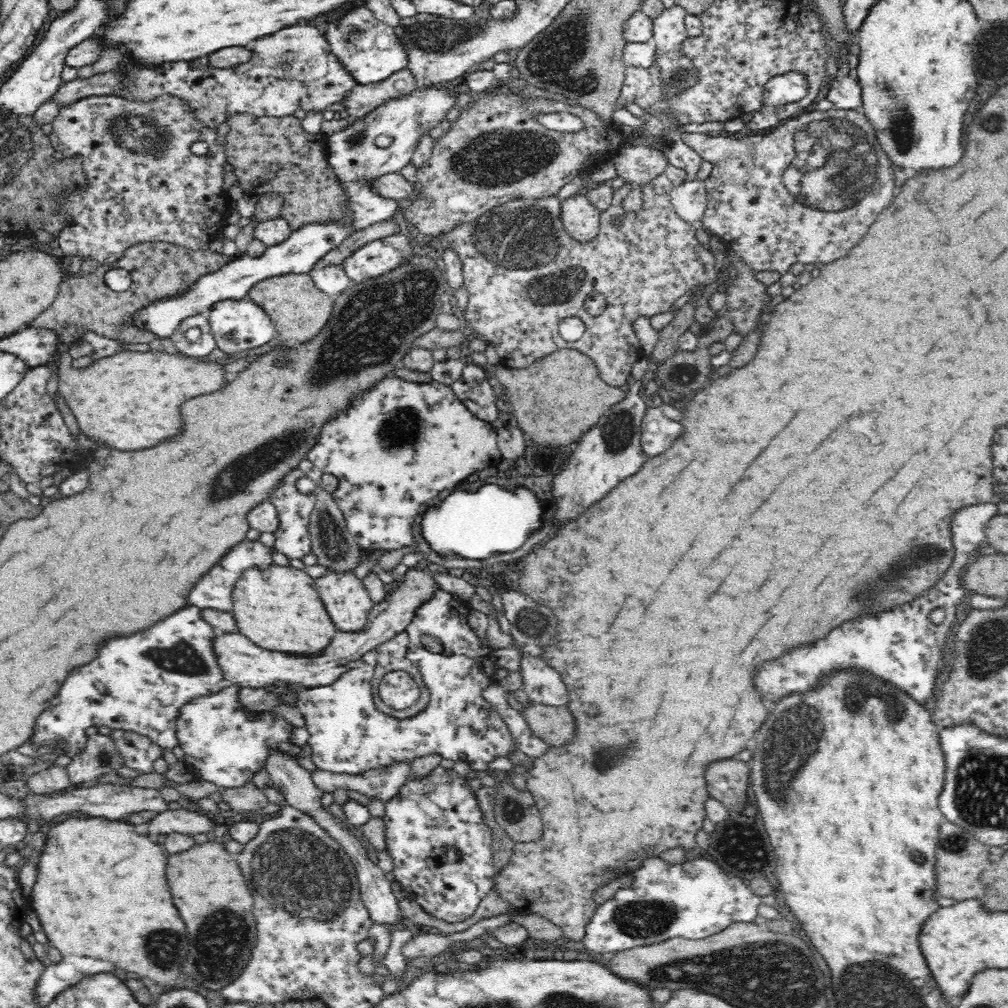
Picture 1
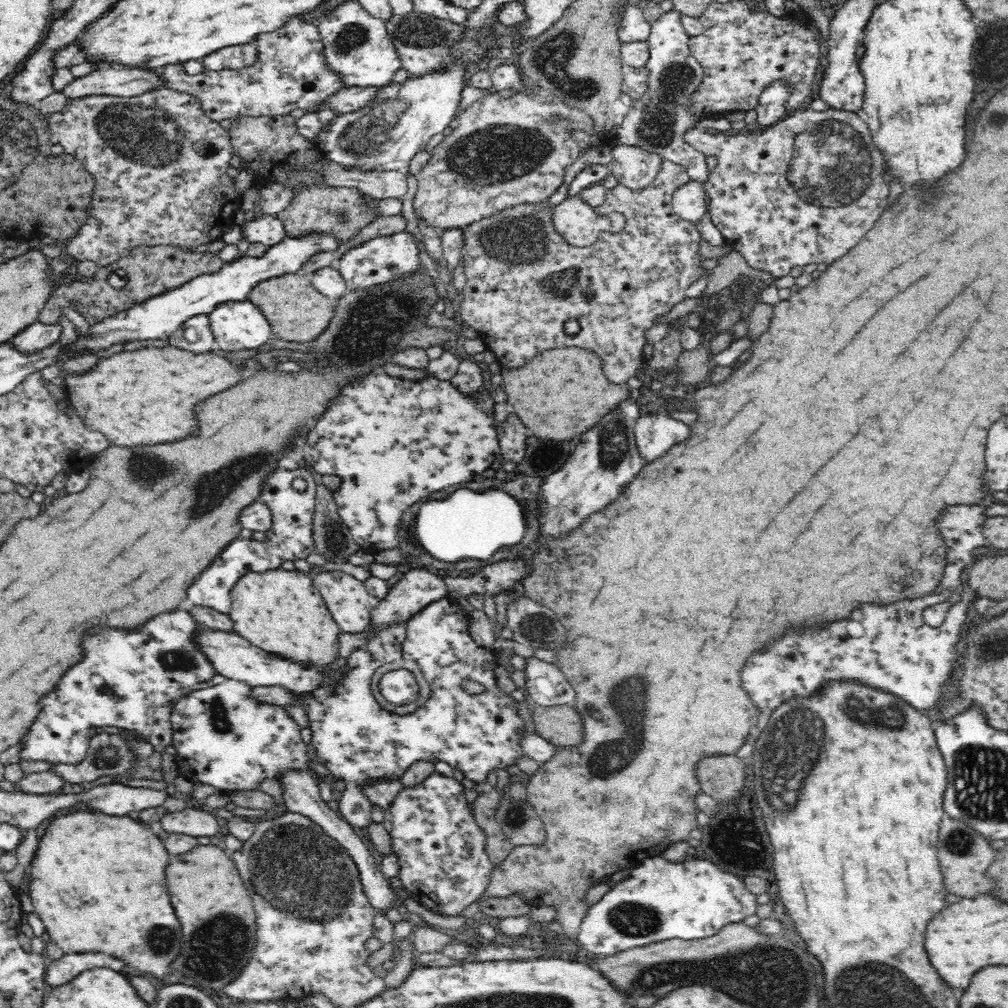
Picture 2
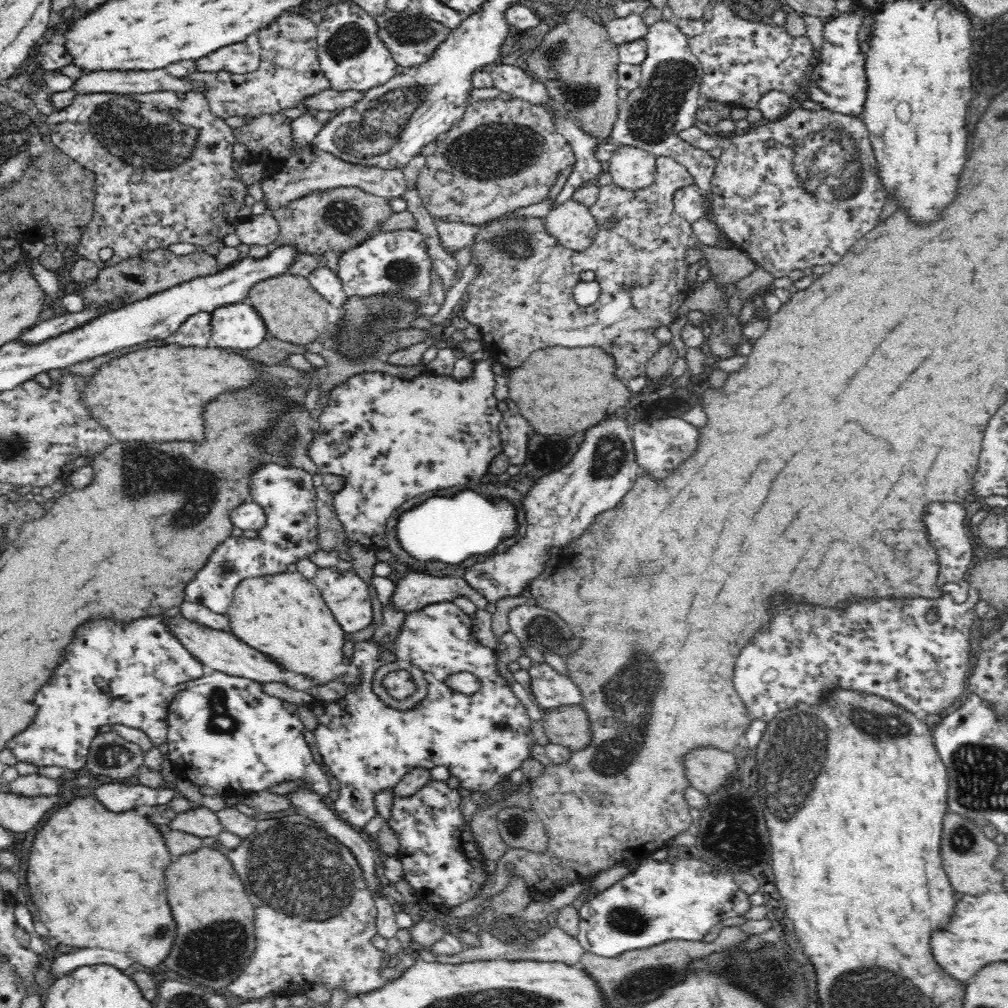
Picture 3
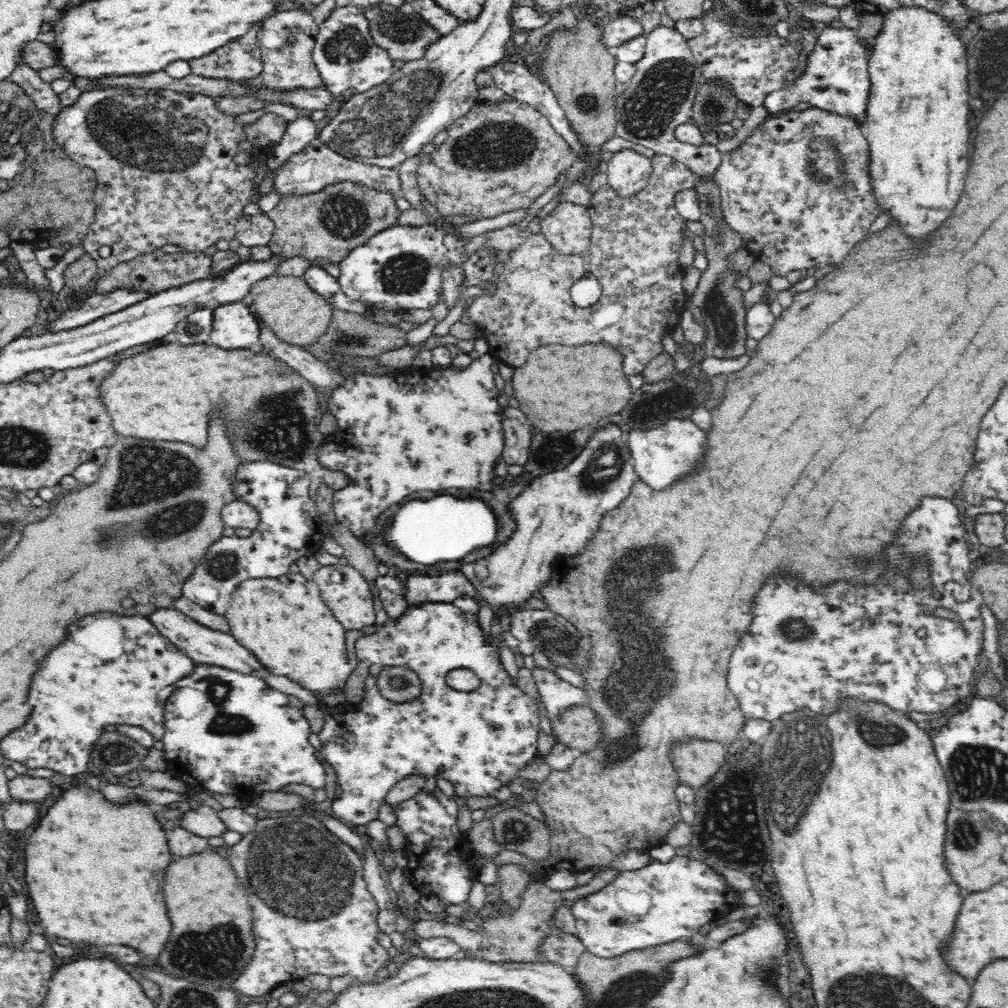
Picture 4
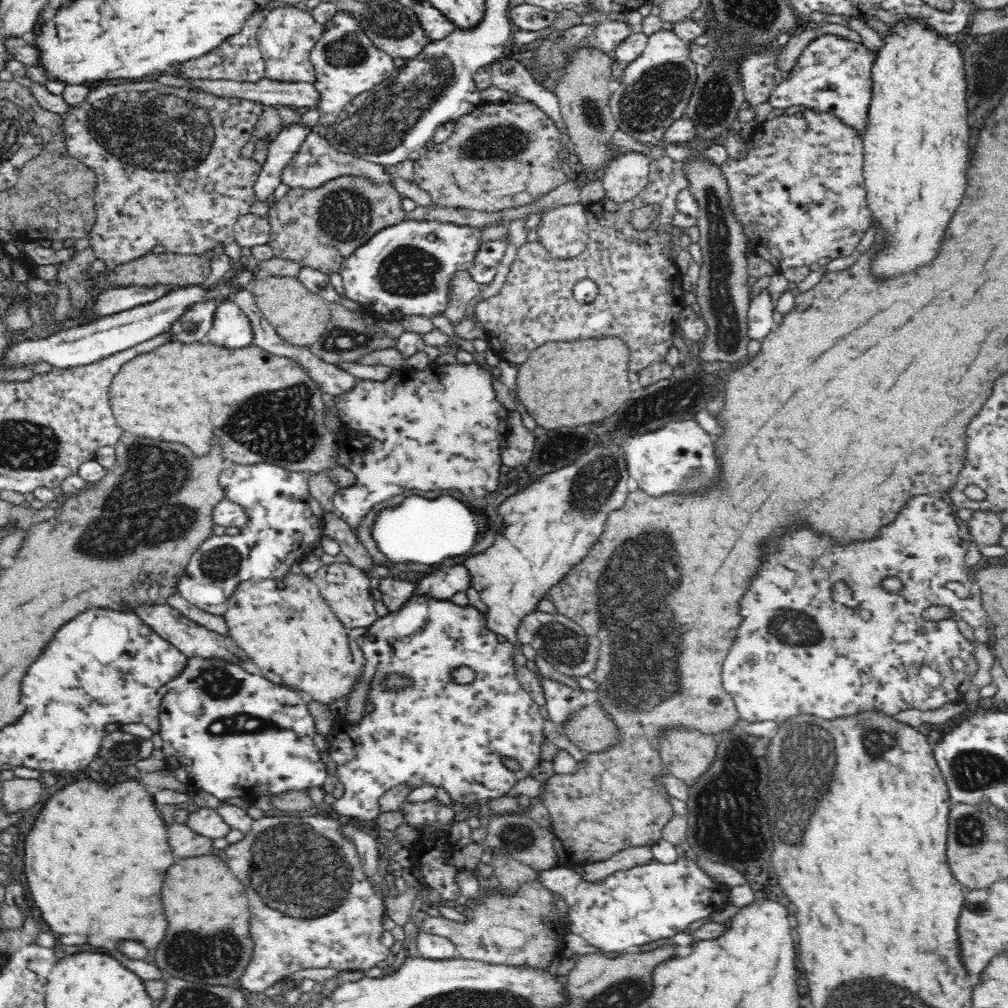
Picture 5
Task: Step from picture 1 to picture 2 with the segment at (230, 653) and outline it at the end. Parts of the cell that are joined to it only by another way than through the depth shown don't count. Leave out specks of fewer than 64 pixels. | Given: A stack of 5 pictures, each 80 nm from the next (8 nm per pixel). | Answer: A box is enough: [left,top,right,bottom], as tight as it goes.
[192,568,450,694]

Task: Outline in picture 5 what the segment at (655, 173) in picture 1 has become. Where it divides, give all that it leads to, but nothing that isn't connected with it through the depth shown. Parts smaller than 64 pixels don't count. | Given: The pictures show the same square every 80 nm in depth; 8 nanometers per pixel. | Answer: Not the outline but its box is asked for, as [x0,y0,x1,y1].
[602,152,651,204]

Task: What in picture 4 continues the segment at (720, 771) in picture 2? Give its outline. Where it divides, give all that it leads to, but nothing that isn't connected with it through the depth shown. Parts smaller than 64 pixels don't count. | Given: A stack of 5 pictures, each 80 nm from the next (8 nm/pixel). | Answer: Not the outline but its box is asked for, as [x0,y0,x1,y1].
[668,738,726,788]

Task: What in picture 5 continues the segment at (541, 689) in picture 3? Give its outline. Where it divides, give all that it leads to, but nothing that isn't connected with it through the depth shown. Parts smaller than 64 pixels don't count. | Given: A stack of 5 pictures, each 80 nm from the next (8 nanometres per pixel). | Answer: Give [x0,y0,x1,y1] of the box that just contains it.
[540,677,588,728]

